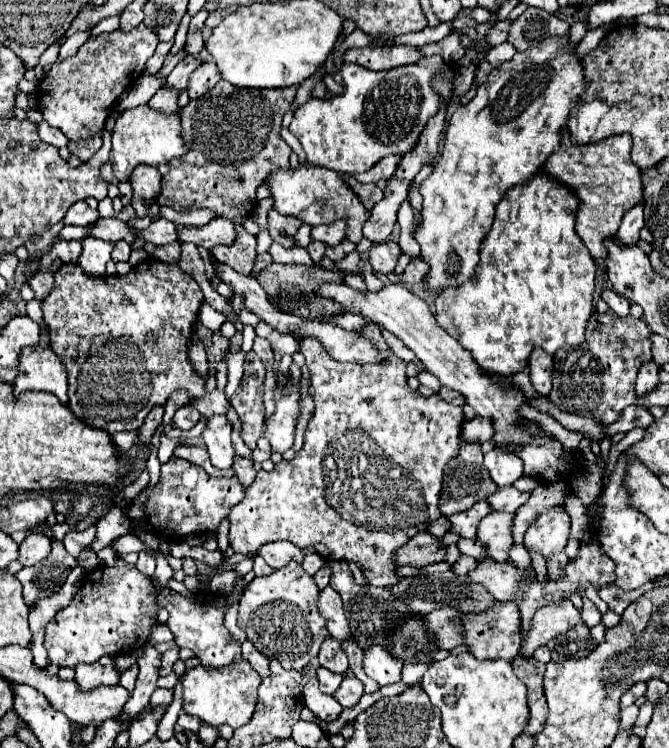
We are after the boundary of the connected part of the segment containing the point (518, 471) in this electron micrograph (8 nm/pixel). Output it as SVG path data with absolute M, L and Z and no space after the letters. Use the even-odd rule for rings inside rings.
M496 450L488 452L484 454L484 466L488 468L498 488L512 486L522 476L522 460L514 454L504 454Z

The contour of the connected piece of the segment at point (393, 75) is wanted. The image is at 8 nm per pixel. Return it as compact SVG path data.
M440 56L420 58L416 64L386 72L374 72L358 64L342 64L344 92L334 98L310 98L294 112L290 132L300 140L310 164L326 166L340 174L366 172L384 156L402 156L416 146L428 118L436 116L436 110L444 102L432 90L432 78L448 68L448 62Z

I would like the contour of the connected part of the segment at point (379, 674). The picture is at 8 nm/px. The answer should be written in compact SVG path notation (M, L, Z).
M370 646L370 648L364 650L362 668L364 668L364 672L372 680L376 680L382 686L400 682L402 662L396 660L396 658L392 658L390 654L386 654L386 650L382 646Z

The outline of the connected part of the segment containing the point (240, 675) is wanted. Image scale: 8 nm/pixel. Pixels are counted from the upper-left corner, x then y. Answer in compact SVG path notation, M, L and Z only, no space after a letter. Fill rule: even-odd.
M240 660L232 666L222 666L220 670L208 670L208 666L188 668L182 676L182 698L184 698L184 712L190 716L198 716L202 722L210 726L230 724L232 728L244 726L256 706L256 690L262 678L254 672L254 668Z

